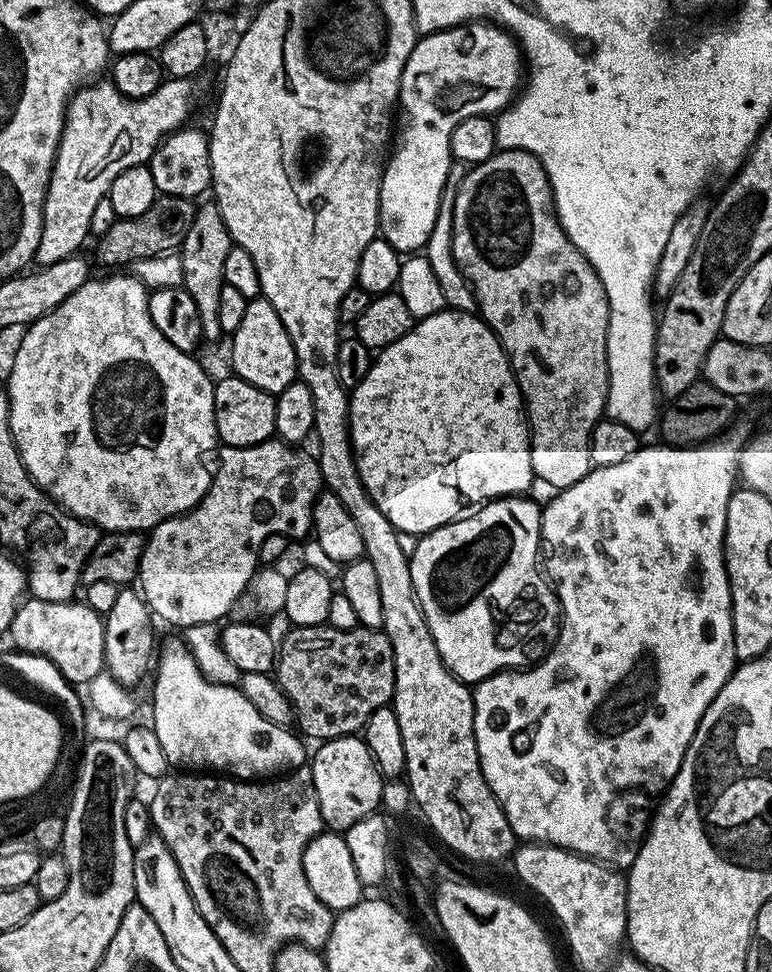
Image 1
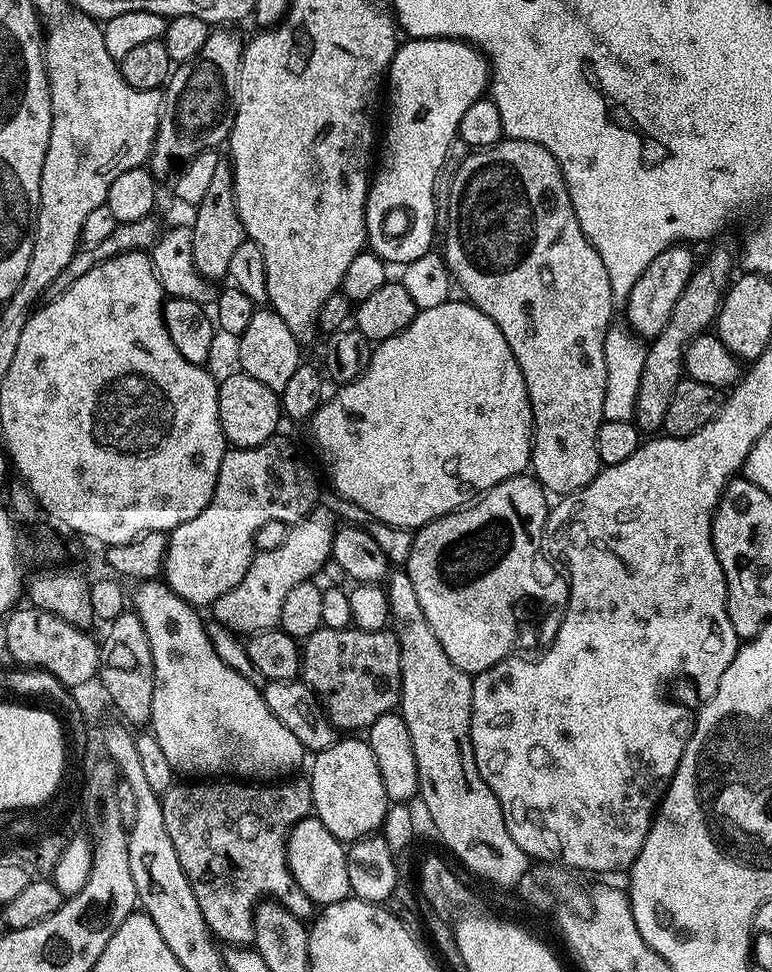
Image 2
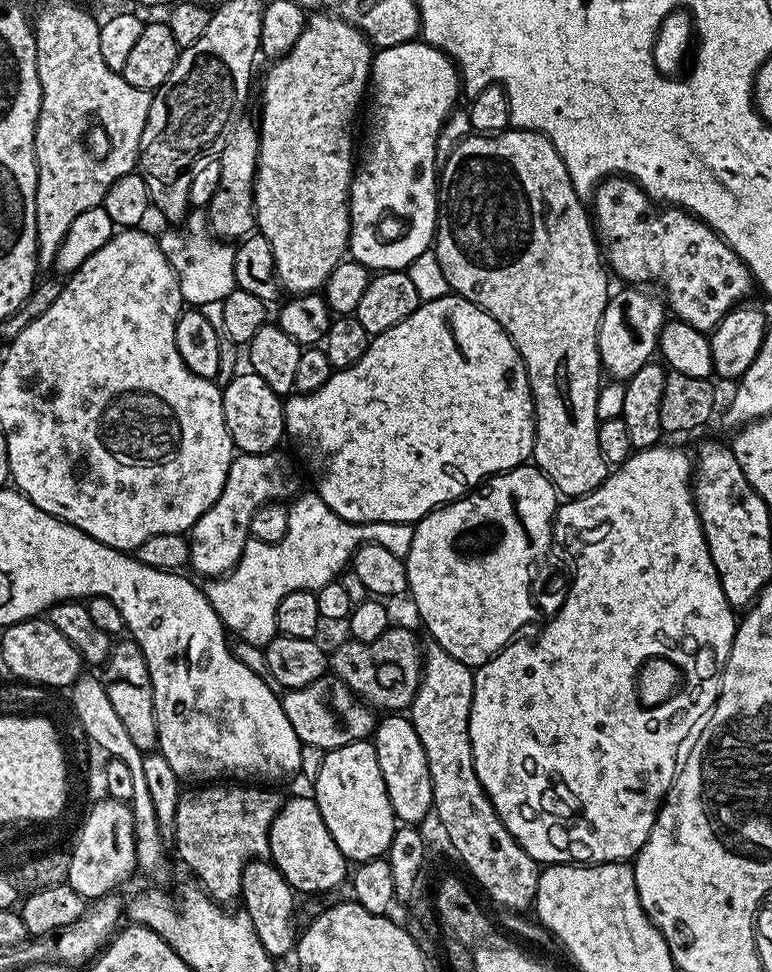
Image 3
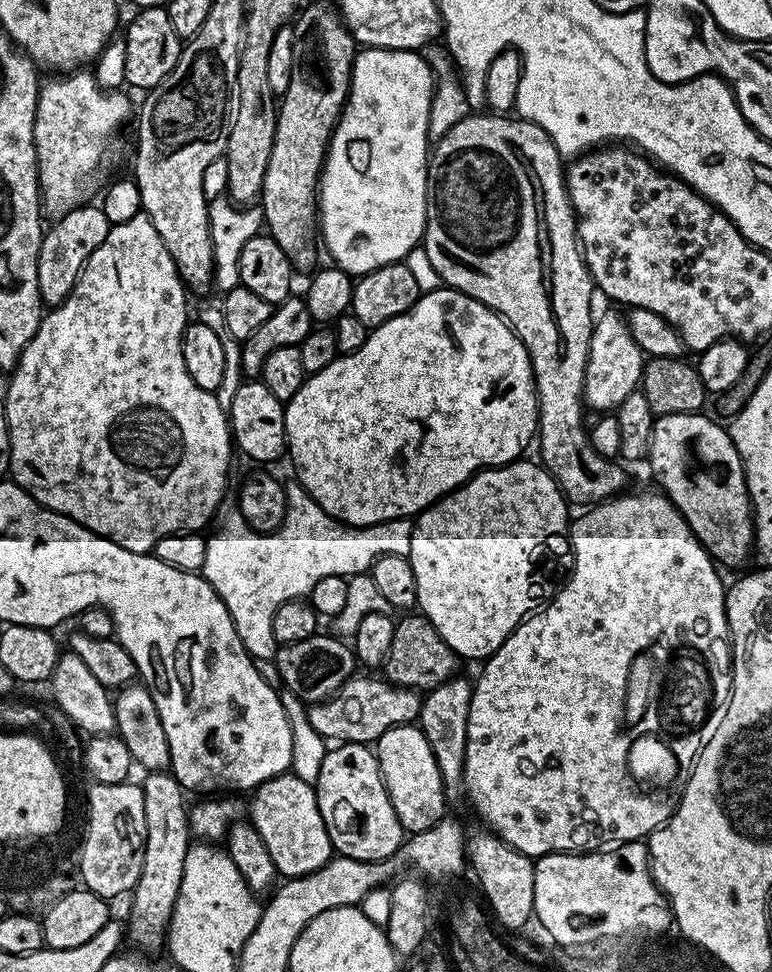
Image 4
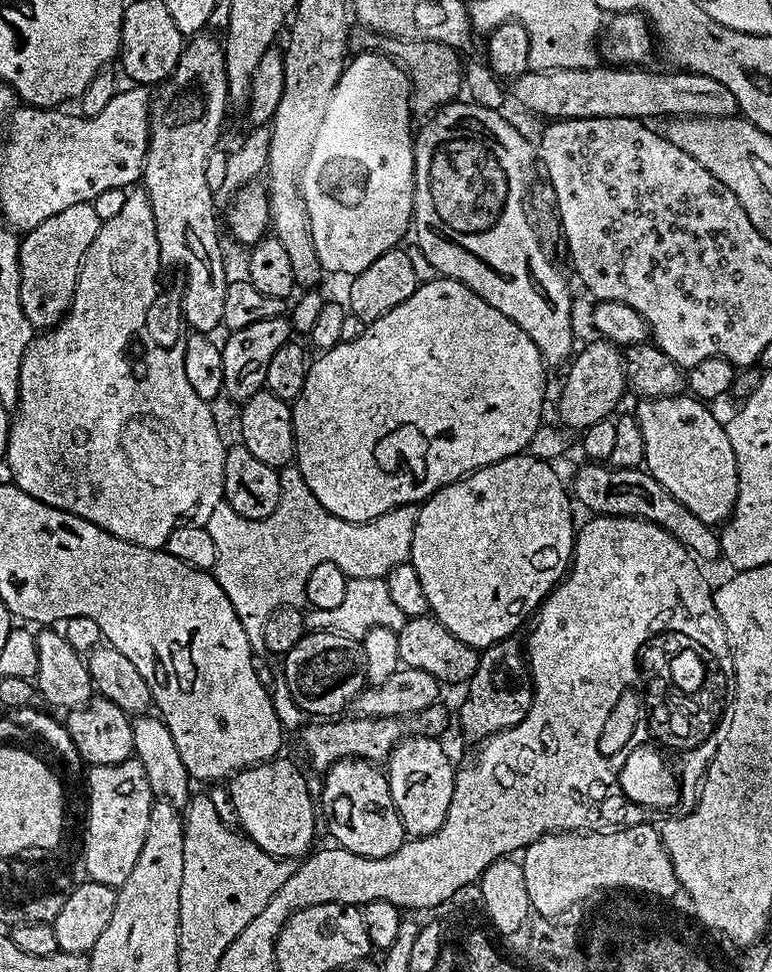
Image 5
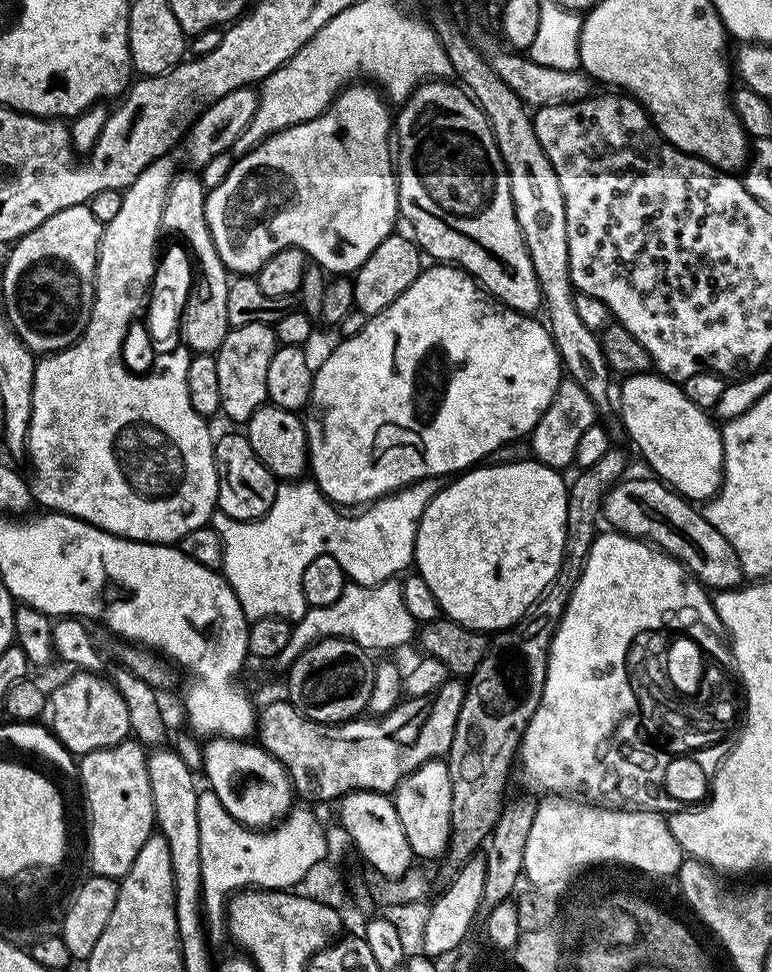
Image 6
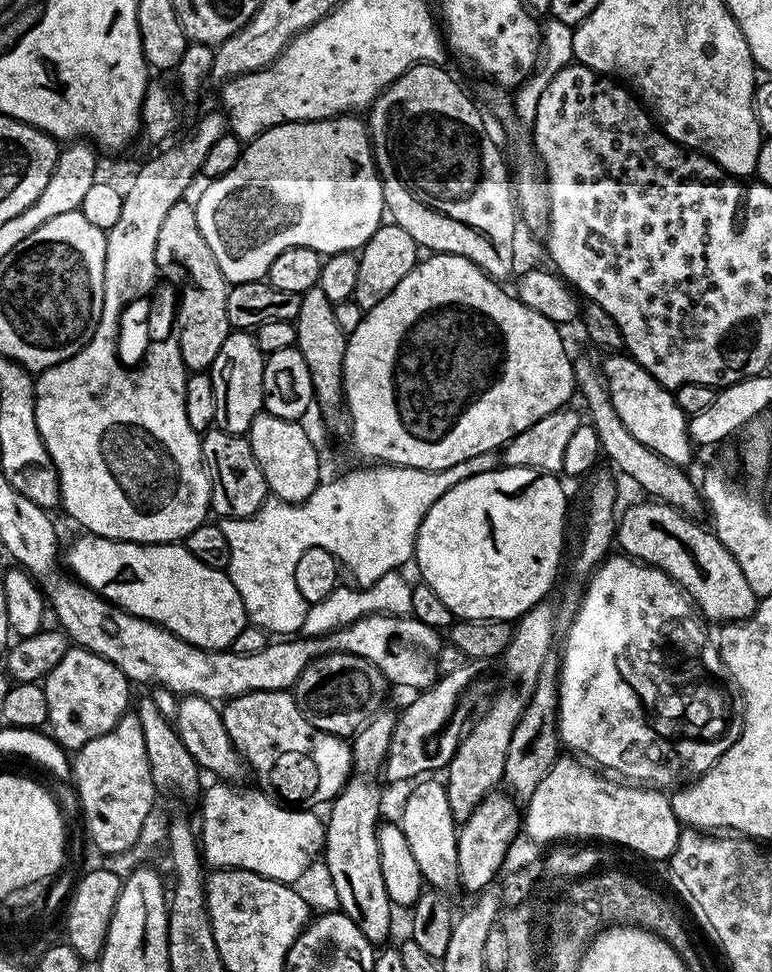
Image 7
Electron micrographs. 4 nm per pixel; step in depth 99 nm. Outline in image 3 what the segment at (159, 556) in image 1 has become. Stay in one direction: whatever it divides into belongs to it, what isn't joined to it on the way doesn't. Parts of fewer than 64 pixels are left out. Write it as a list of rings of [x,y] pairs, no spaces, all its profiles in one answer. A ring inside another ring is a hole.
[[[284,450],[237,455],[228,471],[222,494],[190,530],[188,558],[191,571],[196,571],[195,575],[203,578],[219,578],[229,572],[250,538],[250,518],[254,518],[262,506],[291,501],[301,491],[299,488],[296,468]]]

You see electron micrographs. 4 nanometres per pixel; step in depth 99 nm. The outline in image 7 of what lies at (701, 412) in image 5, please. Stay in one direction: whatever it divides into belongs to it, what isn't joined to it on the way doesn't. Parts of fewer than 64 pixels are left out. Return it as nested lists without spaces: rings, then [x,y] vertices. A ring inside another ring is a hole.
[[[608,354],[602,360],[602,375],[608,386],[610,402],[622,418],[622,426],[642,442],[642,446],[650,446],[662,458],[681,466],[688,466],[692,460],[694,445],[688,436],[689,417],[678,406],[675,395],[663,388],[637,360],[627,354]]]

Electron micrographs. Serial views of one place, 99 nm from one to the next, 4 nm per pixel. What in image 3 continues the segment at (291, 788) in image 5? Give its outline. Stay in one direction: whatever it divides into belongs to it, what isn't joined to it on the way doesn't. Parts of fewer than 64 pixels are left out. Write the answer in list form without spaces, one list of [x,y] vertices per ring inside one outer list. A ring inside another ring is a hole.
[[[311,795],[296,796],[293,800],[285,799],[283,808],[270,826],[268,856],[271,863],[275,864],[276,869],[286,878],[288,885],[300,894],[303,892],[328,892],[331,888],[338,887],[343,880],[345,883],[350,872],[349,861],[345,860],[342,850],[338,850],[334,838],[330,838],[330,830],[326,830],[326,822],[322,822],[322,814]]]

